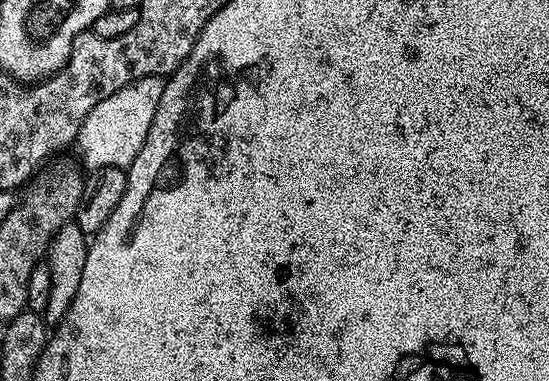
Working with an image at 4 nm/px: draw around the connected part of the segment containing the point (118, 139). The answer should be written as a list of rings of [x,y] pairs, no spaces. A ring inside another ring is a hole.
[[[147,75],[135,79],[133,83],[127,83],[125,87],[118,89],[118,93],[110,93],[106,101],[98,101],[98,105],[90,109],[75,142],[75,146],[80,147],[79,162],[88,171],[99,167],[126,169],[132,164],[146,141],[146,133],[150,133],[154,113],[158,113],[158,101],[162,101],[164,85],[165,80],[161,76]]]

